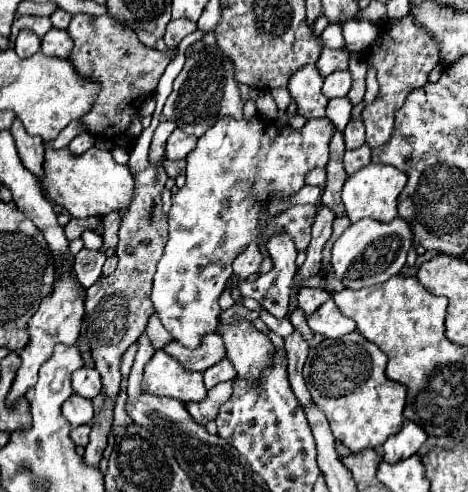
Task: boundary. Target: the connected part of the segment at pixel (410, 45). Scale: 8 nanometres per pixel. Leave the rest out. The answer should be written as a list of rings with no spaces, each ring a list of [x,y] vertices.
[[[404,16],[398,24],[382,28],[376,44],[370,48],[370,54],[366,56],[366,62],[370,66],[376,66],[378,82],[380,82],[380,94],[362,112],[364,126],[366,126],[366,142],[370,148],[376,148],[388,142],[392,134],[396,110],[404,104],[406,96],[412,90],[422,88],[428,82],[428,74],[440,62],[440,56],[438,56],[436,42],[428,34],[424,34],[424,30],[420,30],[410,16]]]

